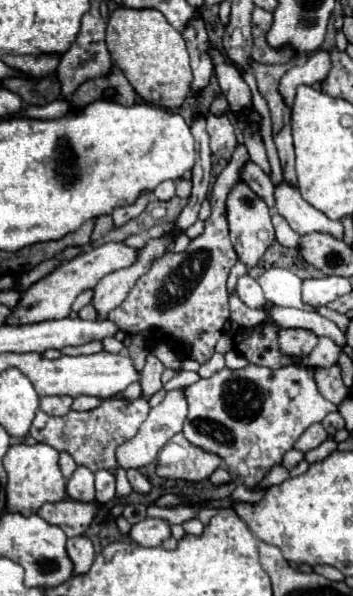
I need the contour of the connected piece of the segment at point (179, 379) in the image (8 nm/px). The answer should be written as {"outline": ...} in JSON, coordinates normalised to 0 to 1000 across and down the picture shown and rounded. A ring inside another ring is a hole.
{"outline":[[[516,621],[516,624],[504,624],[482,641],[465,644],[465,654],[493,654],[493,651],[538,648],[538,644],[550,644],[550,641],[561,641],[561,638],[567,638],[567,628],[561,628],[561,624],[527,624],[527,621]]]}

